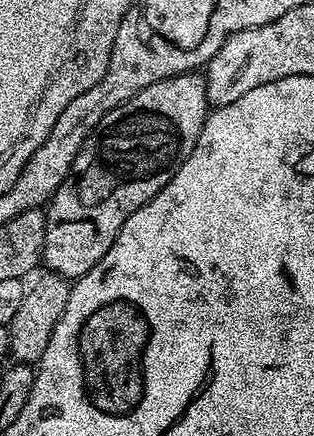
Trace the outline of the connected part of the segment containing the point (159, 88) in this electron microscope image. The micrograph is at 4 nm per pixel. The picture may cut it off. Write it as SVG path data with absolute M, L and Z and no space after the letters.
M195 71L161 79L145 87L145 91L133 95L133 99L121 103L121 107L109 111L109 115L101 119L91 138L81 147L71 173L46 206L47 227L42 264L47 265L50 272L68 279L89 272L107 254L109 247L113 247L125 219L129 219L129 215L133 215L133 211L142 205L147 205L149 199L153 199L153 195L157 195L169 179L173 179L181 163L189 159L193 147L197 147L208 112L207 79Z

